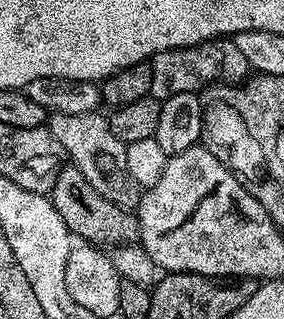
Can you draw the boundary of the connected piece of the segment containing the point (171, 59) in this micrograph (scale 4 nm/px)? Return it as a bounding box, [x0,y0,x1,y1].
[149,39,249,103]

